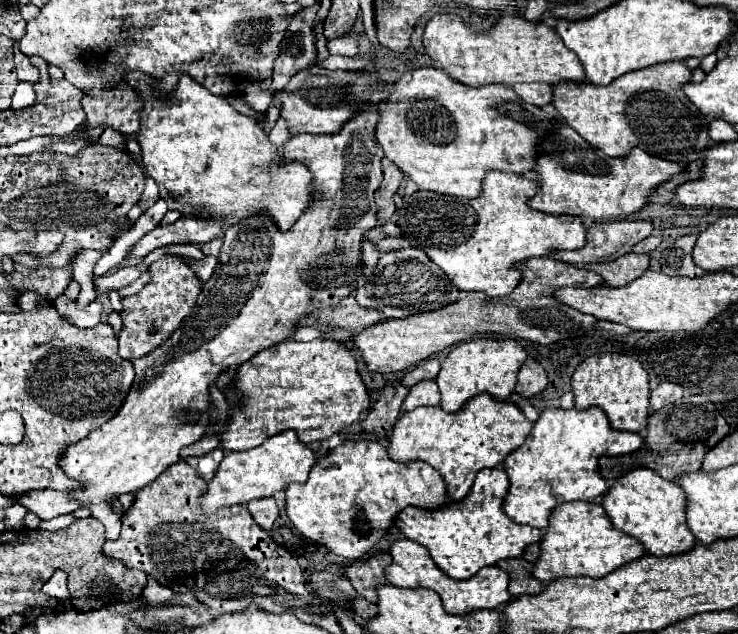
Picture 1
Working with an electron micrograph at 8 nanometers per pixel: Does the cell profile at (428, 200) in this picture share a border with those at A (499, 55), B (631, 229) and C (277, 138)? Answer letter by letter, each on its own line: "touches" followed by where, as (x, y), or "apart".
A: apart
B: touches (573, 249)
C: apart

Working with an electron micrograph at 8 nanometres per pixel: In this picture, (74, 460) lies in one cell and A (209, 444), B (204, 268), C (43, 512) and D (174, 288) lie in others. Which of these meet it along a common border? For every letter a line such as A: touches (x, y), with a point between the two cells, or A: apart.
A: touches (190, 444)
B: touches (212, 272)
C: touches (76, 499)
D: touches (175, 329)

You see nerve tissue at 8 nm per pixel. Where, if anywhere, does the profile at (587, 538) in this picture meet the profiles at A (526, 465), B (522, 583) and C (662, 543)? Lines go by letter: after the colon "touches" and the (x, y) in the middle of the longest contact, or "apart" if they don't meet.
A: touches (568, 501)
B: touches (535, 577)
C: touches (620, 529)

